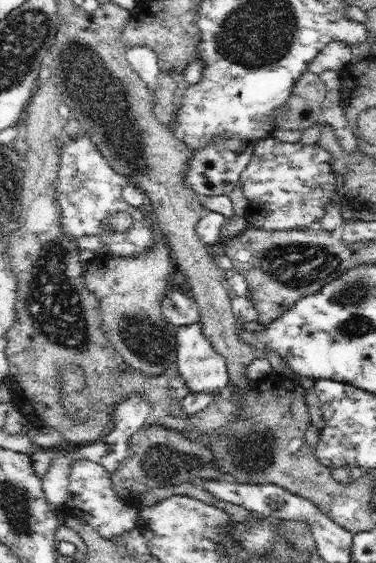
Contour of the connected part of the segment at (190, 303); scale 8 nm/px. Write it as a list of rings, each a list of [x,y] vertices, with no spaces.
[[[181,288],[170,289],[162,299],[162,314],[165,321],[177,328],[200,321],[197,302],[192,296],[185,295]]]

